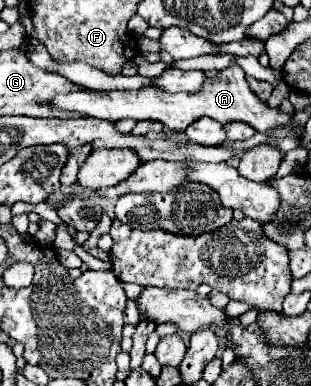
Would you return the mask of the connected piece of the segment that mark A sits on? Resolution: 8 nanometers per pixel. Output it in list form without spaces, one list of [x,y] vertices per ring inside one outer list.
[[[231,64],[229,68],[221,70],[217,78],[207,78],[203,84],[203,90],[199,92],[179,92],[179,94],[167,94],[167,90],[159,90],[157,86],[143,86],[137,90],[91,90],[81,88],[71,94],[57,94],[51,100],[51,108],[63,110],[63,112],[77,112],[85,118],[99,118],[117,122],[123,118],[133,120],[159,120],[167,130],[171,132],[183,132],[193,120],[201,116],[209,116],[213,120],[219,120],[221,124],[231,120],[241,120],[253,126],[257,132],[267,132],[275,126],[293,126],[291,118],[287,114],[281,114],[279,110],[271,110],[265,102],[261,102],[251,88],[245,82],[245,72]]]

